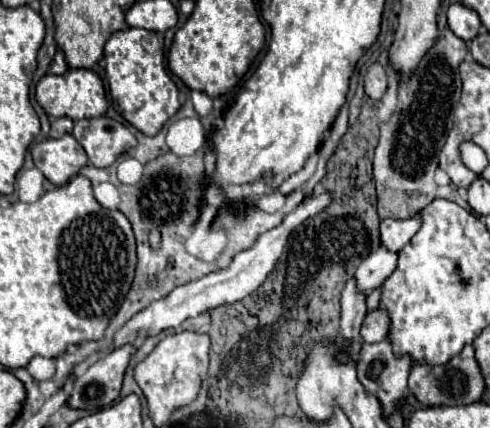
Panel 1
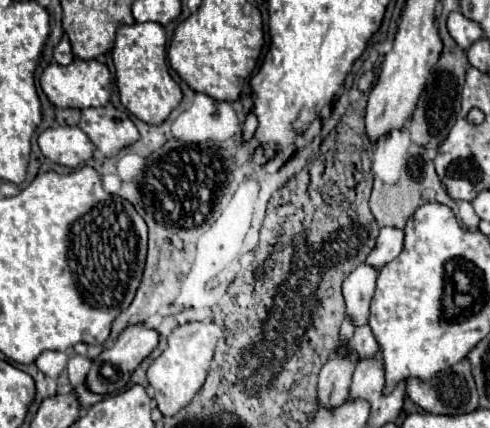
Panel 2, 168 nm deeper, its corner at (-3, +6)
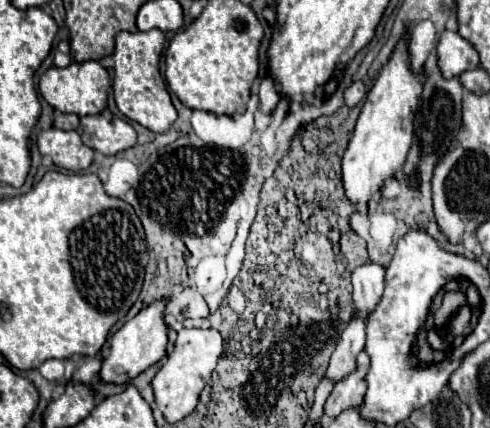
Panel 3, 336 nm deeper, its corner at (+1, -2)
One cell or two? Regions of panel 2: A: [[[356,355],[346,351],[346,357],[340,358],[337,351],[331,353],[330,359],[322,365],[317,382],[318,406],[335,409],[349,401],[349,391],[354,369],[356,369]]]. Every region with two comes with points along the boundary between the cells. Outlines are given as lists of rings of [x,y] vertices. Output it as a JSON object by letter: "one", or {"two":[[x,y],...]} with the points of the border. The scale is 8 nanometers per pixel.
{"A":"one"}

